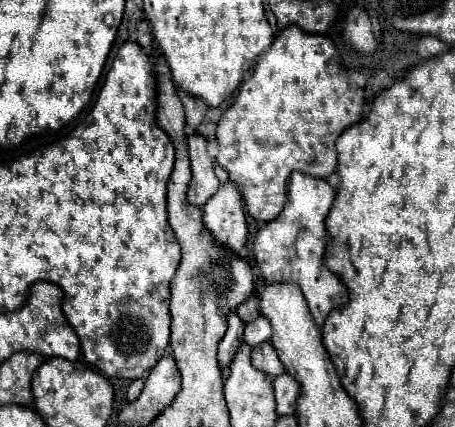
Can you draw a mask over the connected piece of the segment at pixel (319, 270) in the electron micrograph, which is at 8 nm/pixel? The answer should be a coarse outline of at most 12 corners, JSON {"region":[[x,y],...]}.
{"region":[[292,173],[254,257],[266,283],[300,285],[318,327],[348,299],[322,259],[336,191]]}

